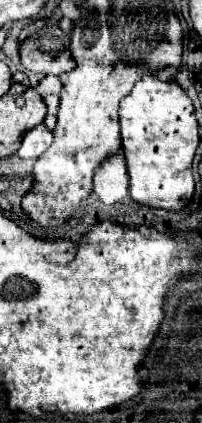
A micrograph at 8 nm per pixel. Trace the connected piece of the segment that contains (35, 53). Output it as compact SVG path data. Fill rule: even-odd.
M24 40L22 44L22 62L26 68L34 72L66 72L66 68L74 68L72 52L58 52L58 56L50 56L50 52L42 52L34 40Z

